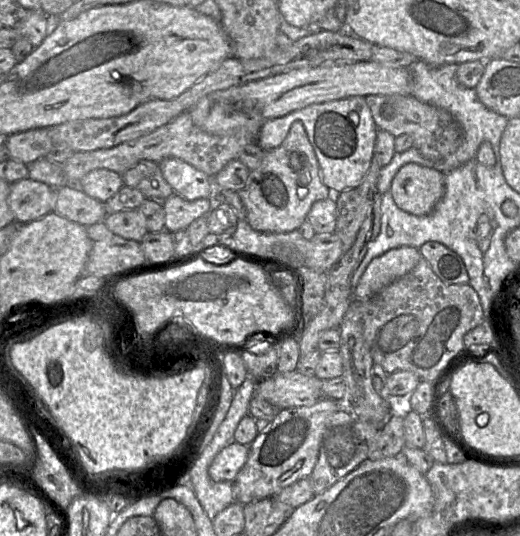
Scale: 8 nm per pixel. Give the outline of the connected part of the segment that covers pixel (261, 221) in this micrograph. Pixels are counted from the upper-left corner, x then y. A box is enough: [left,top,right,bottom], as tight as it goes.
[238,121,329,233]

